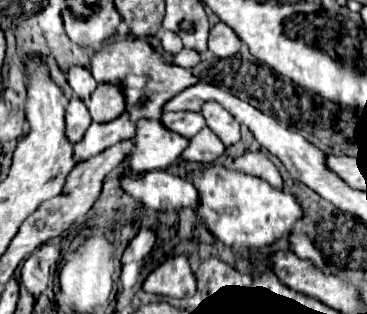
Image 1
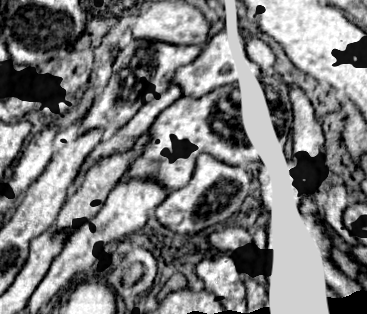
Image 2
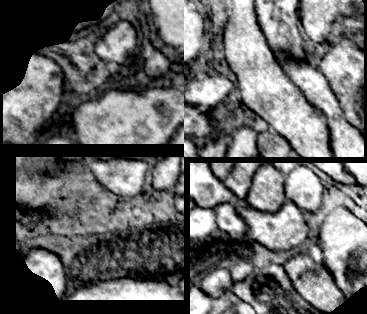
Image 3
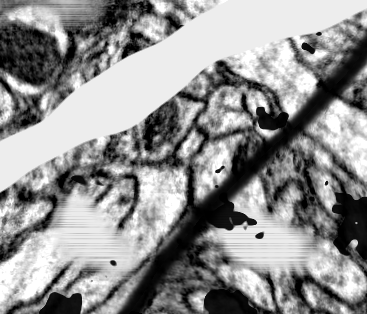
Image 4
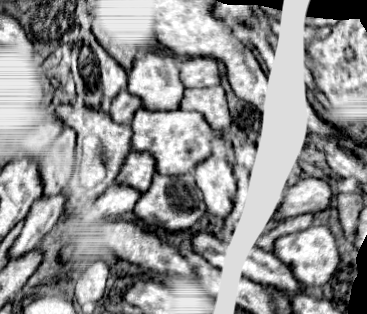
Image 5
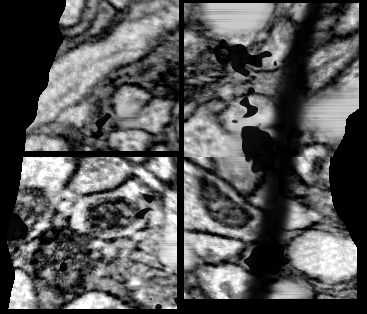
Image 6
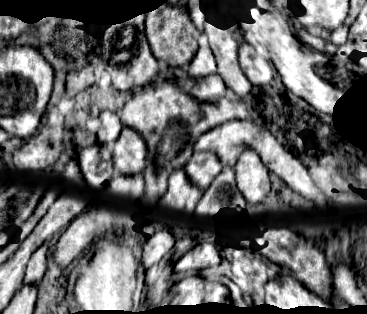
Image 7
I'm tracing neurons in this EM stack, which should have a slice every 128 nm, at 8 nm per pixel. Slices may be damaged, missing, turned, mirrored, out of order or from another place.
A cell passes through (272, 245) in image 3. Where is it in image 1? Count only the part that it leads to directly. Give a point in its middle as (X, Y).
(167, 81)

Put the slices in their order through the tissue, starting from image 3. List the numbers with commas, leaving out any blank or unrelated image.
3, 1, 7, 6, 5, 4, 2

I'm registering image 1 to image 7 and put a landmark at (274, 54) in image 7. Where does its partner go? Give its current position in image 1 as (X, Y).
(235, 26)

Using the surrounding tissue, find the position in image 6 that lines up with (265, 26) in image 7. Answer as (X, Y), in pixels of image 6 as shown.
(90, 68)

